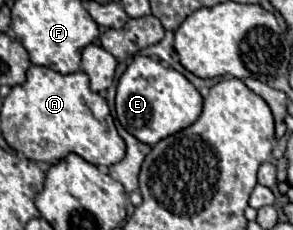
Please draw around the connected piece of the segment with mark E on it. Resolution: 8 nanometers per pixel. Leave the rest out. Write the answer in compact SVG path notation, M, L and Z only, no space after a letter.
M136 56L118 82L116 116L132 136L148 146L194 124L202 112L202 104L200 92L180 72L148 56Z

